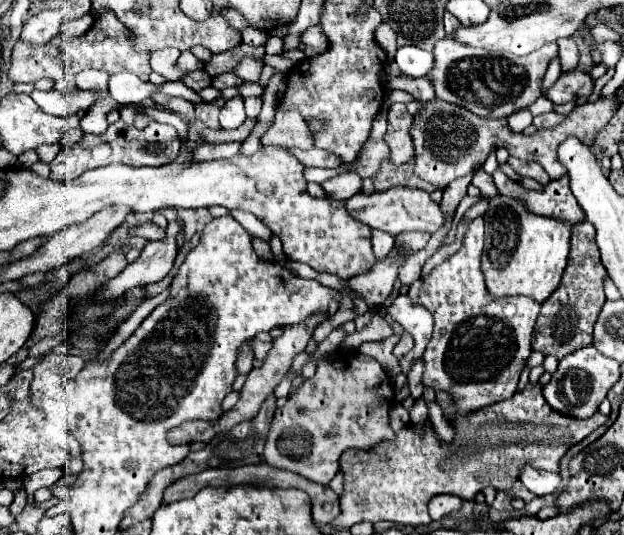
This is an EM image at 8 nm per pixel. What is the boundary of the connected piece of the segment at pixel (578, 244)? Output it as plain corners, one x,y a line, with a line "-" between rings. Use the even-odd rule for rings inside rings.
578,222
572,226
572,246
568,256
568,266
564,270
560,288
542,302
540,316
532,334
532,348
542,354
552,354
558,360
592,344
592,330
596,318
606,302
604,280
608,278
606,268
600,262
600,250
594,240
594,228
590,222

